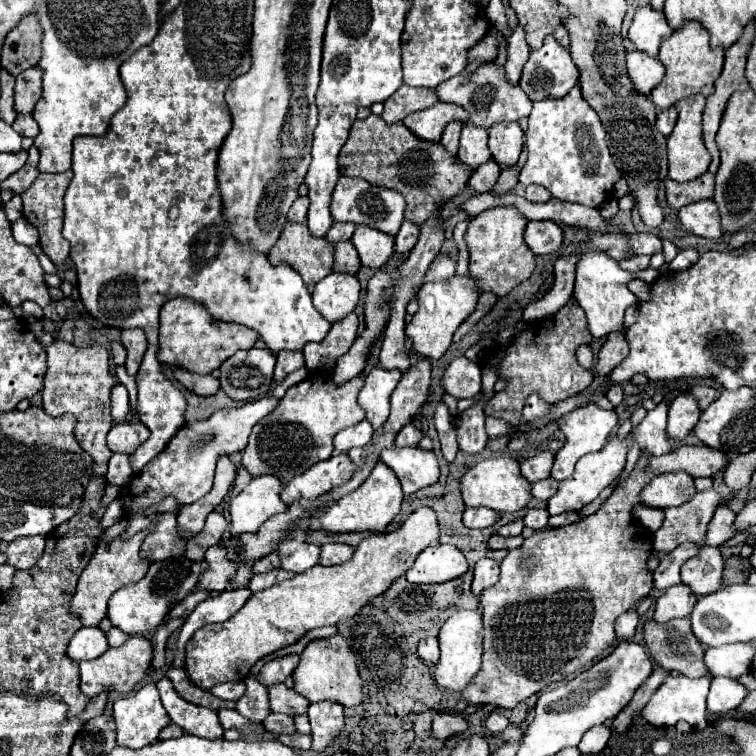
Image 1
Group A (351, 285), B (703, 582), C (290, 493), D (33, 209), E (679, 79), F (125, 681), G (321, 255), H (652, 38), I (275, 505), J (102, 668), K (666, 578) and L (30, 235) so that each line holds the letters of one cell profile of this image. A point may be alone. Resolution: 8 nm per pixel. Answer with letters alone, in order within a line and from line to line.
A
B
C
D
E
F J
G
H
I
K
L

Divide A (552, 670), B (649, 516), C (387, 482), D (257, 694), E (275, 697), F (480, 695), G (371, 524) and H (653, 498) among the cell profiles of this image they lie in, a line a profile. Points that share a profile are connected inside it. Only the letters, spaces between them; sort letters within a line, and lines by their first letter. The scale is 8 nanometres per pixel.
A F
B
C G
D
E
H

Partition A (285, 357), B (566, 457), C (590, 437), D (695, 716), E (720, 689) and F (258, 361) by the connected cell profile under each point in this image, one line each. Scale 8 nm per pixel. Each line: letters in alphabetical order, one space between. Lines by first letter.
A
B C
D
E
F

